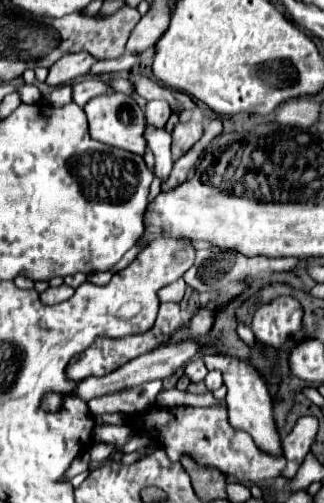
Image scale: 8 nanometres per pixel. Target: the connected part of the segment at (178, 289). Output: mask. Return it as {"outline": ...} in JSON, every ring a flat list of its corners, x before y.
{"outline":[[180,278,178,282,168,284,166,288,162,288,162,290,158,292,158,298,160,298,160,302,180,302,184,297,186,287,185,281,183,278]]}

